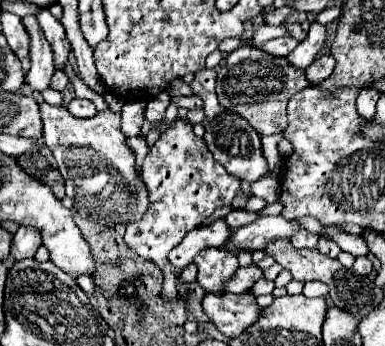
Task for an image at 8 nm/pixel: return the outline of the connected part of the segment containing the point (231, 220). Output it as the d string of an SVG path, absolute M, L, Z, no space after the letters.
M232 210L226 216L226 224L230 228L240 228L240 226L246 226L246 224L254 222L256 218L258 218L258 214L254 214L254 212L248 212L248 210Z

